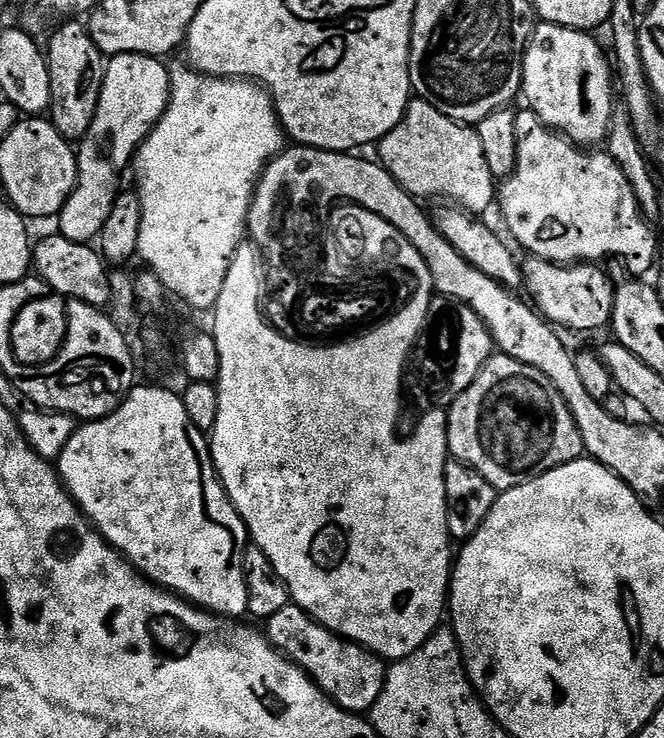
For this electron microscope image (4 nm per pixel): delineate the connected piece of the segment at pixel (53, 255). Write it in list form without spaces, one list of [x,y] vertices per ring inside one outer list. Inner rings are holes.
[[[59,234],[53,236],[44,236],[41,240],[35,241],[32,250],[32,263],[34,265],[34,272],[39,279],[43,280],[48,285],[53,293],[64,296],[65,301],[81,300],[90,306],[99,308],[101,310],[107,309],[110,298],[108,275],[109,269],[106,267],[106,261],[99,251],[91,243],[79,244],[71,241]]]

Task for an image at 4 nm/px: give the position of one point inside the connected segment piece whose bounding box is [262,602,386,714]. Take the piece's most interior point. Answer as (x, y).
(350, 675)

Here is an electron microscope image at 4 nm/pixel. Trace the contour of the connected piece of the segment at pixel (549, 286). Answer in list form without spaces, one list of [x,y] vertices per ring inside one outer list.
[[[525,255],[524,262],[519,265],[522,277],[522,288],[527,299],[531,301],[537,312],[557,329],[569,328],[572,332],[596,332],[599,328],[607,329],[612,319],[612,307],[616,297],[616,289],[613,281],[608,281],[608,276],[603,272],[603,267],[592,262],[582,264],[555,264],[549,260],[543,260],[537,256]]]

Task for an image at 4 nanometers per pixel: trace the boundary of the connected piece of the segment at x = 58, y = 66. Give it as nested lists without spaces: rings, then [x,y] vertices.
[[[80,22],[59,25],[51,33],[46,59],[49,68],[52,125],[70,142],[79,142],[94,121],[100,87],[103,85],[105,57],[94,46],[87,27]]]

